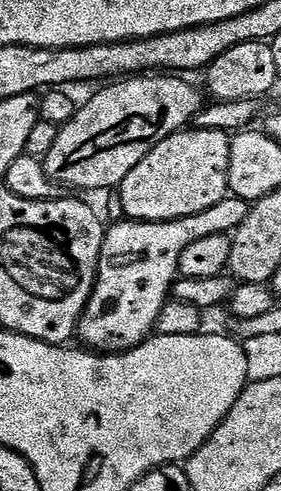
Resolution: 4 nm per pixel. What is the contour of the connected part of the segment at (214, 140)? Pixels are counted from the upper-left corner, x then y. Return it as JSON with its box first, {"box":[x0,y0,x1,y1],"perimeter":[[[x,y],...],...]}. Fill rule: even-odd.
{"box":[122,127,231,221],"perimeter":[[[187,127],[164,139],[122,180],[122,209],[132,221],[178,221],[216,207],[230,188],[231,134]]]}

